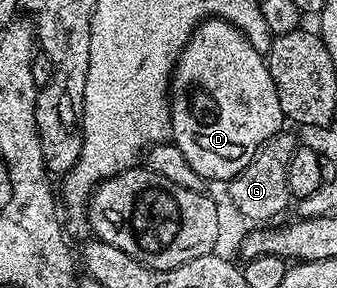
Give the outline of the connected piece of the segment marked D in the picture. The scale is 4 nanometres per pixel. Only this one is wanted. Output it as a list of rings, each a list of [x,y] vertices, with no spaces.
[[[209,18],[196,27],[172,70],[170,138],[181,150],[190,168],[209,183],[224,184],[238,176],[238,172],[254,160],[258,151],[281,133],[283,126],[280,125],[285,125],[284,109],[276,91],[276,78],[268,71],[264,57],[233,22],[227,22],[225,18]]]

